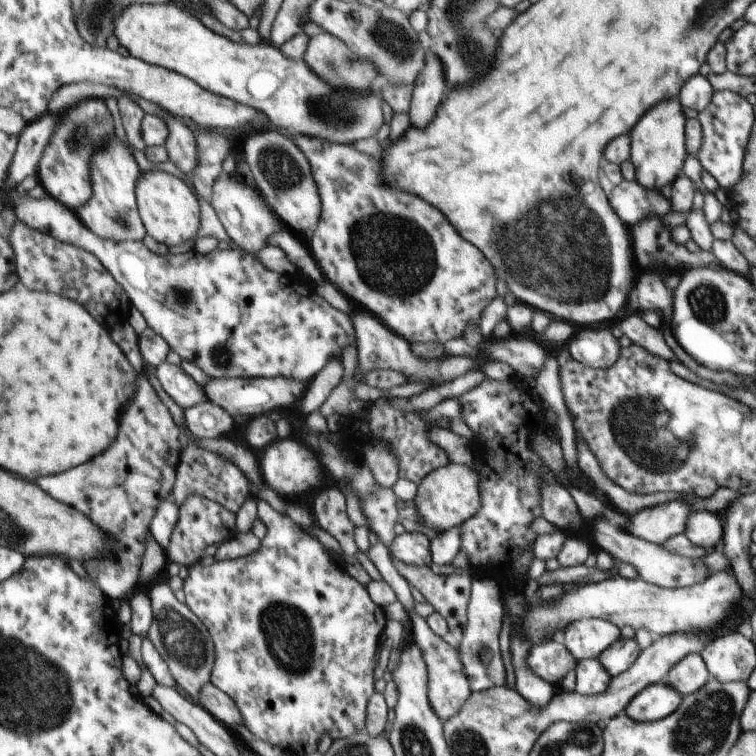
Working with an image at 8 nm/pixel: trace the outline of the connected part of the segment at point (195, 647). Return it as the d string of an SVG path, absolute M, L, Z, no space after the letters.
M159 583L150 586L148 593L154 602L156 614L149 638L170 665L178 684L192 696L194 701L201 704L202 688L206 684L212 684L212 672L214 672L214 660L216 660L212 632L208 624L190 608L187 602L182 603L176 598L174 590L168 584Z

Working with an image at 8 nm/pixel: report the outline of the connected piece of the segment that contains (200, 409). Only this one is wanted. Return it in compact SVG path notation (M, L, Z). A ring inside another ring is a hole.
M202 402L185 413L185 422L191 432L202 438L220 438L237 427L234 418L213 402Z

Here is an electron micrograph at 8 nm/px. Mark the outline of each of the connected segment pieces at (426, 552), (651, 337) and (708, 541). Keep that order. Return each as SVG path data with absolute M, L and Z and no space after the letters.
M405 531L392 540L390 554L392 558L412 564L412 566L428 566L432 563L431 541L422 532L412 533Z
M641 314L626 316L620 321L620 332L624 336L628 336L632 343L643 346L650 354L658 355L659 358L665 358L668 362L674 361L674 352L670 350L670 346L664 340L663 329L658 329L647 324Z
M692 512L683 533L692 544L700 546L705 553L708 548L714 548L724 537L722 517L717 512Z

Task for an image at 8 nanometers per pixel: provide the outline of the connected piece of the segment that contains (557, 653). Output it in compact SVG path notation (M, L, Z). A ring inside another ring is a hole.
M556 639L532 646L526 664L534 674L560 688L567 673L578 666L578 660L560 639Z

